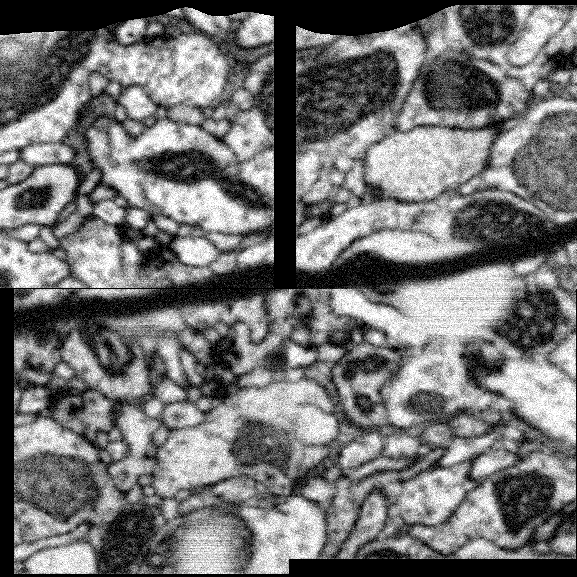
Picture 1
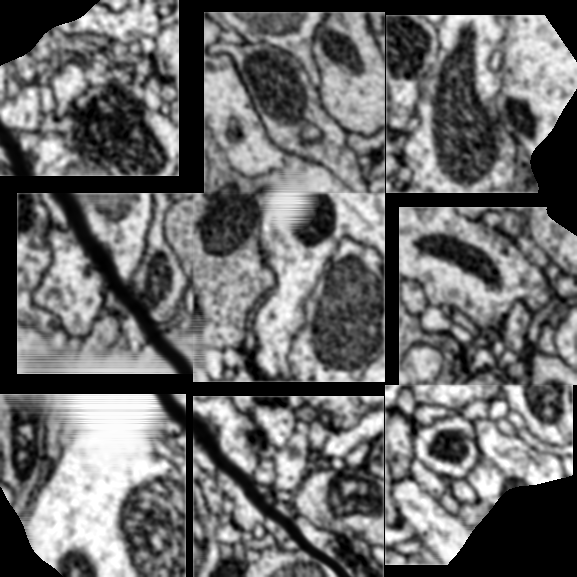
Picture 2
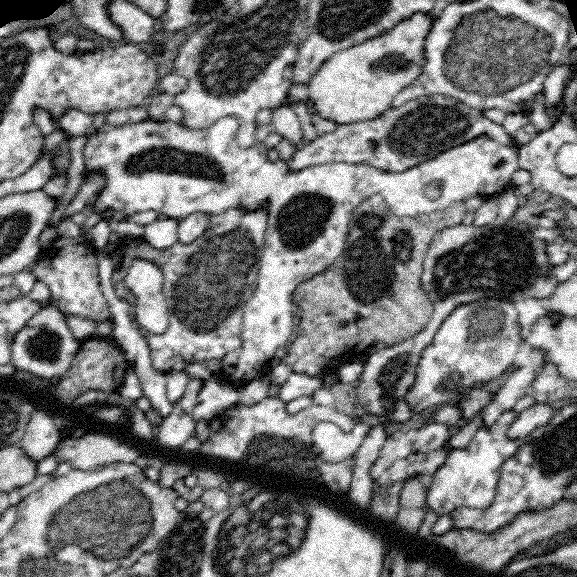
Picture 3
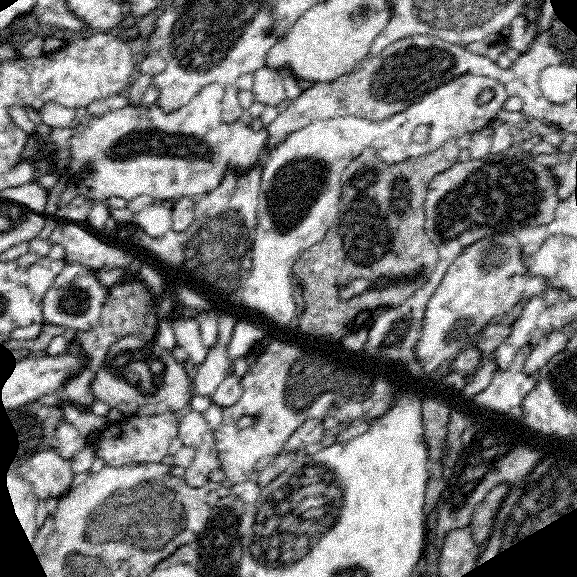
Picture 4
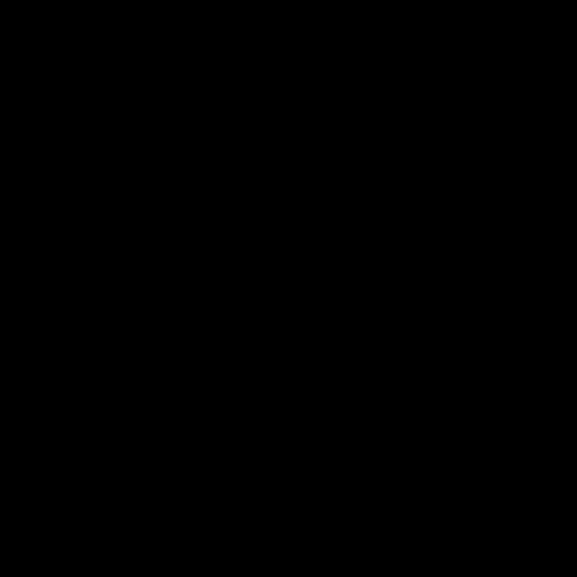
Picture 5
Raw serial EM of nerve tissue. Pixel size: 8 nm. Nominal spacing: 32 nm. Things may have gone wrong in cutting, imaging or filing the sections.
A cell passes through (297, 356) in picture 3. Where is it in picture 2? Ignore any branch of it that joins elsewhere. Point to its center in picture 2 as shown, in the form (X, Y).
(210, 237)

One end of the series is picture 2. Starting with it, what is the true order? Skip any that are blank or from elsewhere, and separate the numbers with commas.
2, 3, 4, 1

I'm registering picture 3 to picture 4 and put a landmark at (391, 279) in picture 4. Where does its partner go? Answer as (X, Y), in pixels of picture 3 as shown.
(388, 320)

